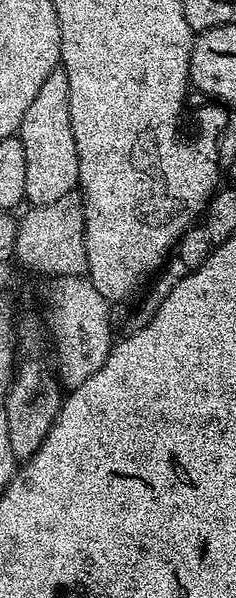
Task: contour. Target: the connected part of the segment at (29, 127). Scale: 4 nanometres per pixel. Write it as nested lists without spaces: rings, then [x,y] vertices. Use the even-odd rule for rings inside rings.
[[[64,71],[48,74],[36,93],[32,106],[24,114],[17,137],[24,146],[26,176],[24,190],[31,205],[60,202],[69,192],[79,187],[80,162],[76,152],[76,138],[72,134],[72,114],[68,114],[68,74]]]

